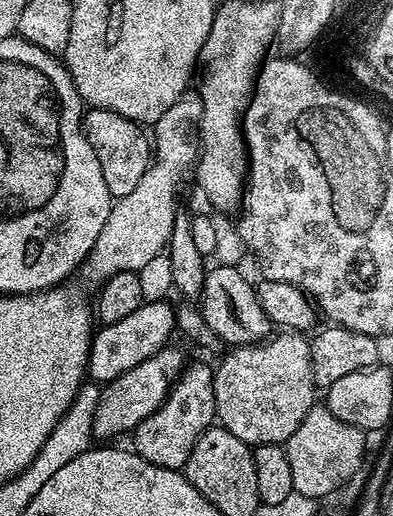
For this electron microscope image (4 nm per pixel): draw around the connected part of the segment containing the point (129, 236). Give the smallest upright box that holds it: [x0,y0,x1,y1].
[87,96,201,283]

